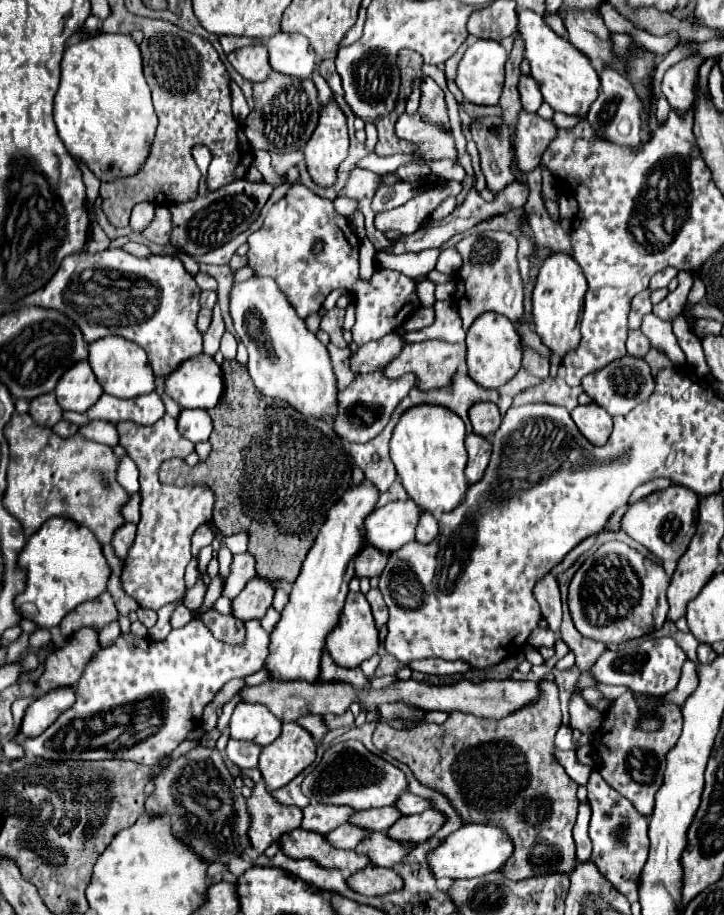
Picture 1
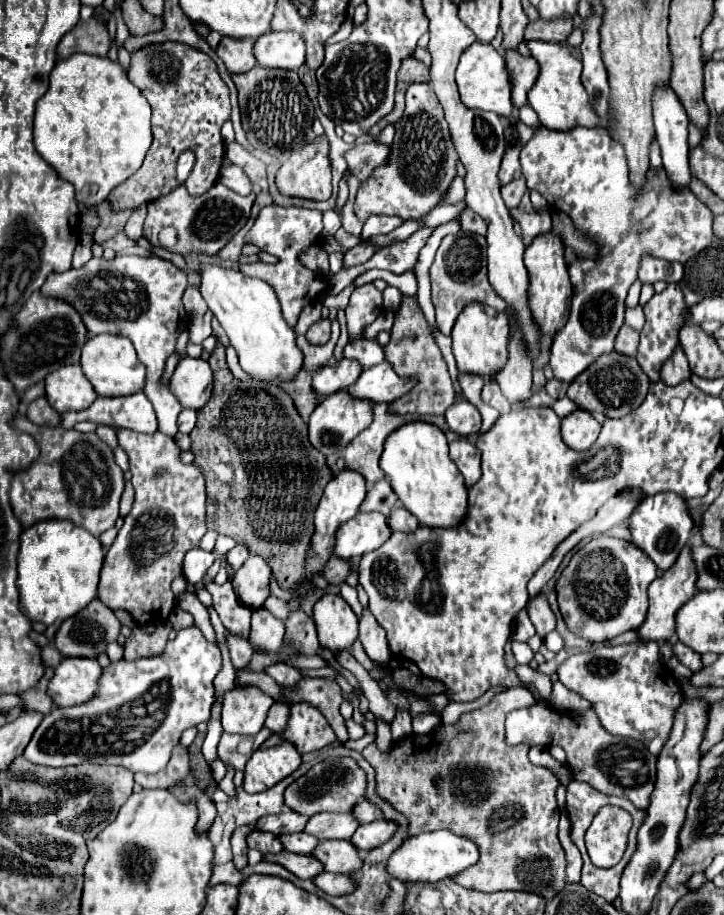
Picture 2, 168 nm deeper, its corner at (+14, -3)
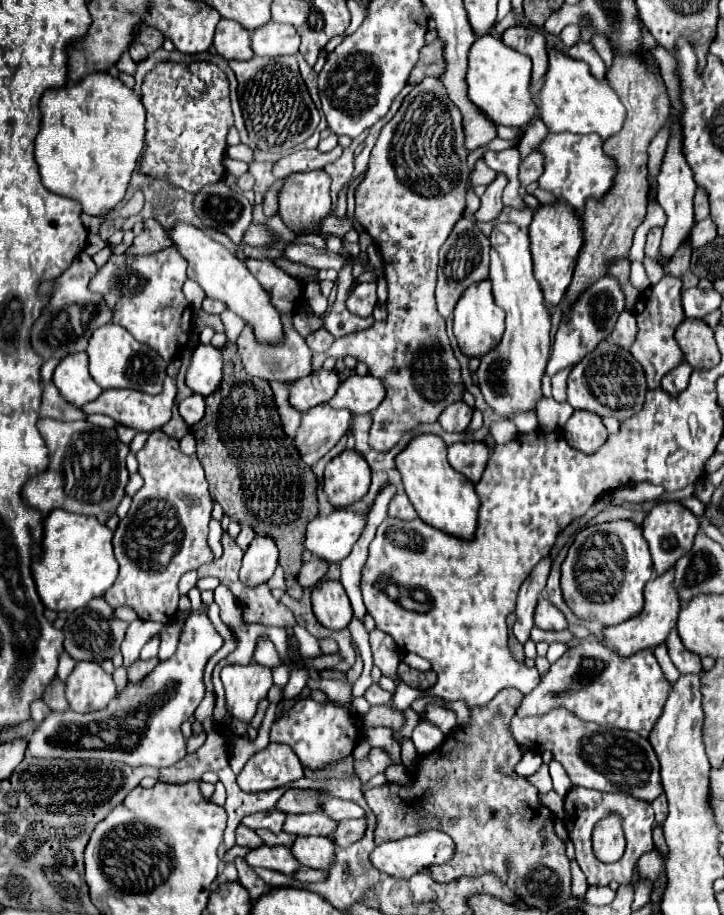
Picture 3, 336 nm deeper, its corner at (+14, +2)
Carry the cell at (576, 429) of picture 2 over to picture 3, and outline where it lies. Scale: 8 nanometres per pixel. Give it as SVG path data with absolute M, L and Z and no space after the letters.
M575 410L563 428L563 436L573 448L591 454L605 442L607 430L597 414Z

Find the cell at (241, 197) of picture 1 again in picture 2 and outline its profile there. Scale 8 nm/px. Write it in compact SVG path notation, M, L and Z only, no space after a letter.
M183 153L179 157L177 179L181 185L173 193L169 193L157 201L151 201L147 205L149 213L145 219L145 235L143 237L151 245L159 245L159 247L165 247L165 249L181 253L181 255L185 255L189 251L207 251L209 255L215 255L247 223L255 195L251 193L251 195L243 197L243 195L237 195L235 191L227 189L225 185L217 183L217 187L211 187L201 197L191 197L187 193L183 181L187 179L193 163L195 163L193 153Z

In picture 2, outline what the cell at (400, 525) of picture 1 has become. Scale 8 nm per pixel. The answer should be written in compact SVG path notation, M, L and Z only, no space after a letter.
M357 513L335 533L333 555L339 559L361 557L389 539L389 525L383 513Z

